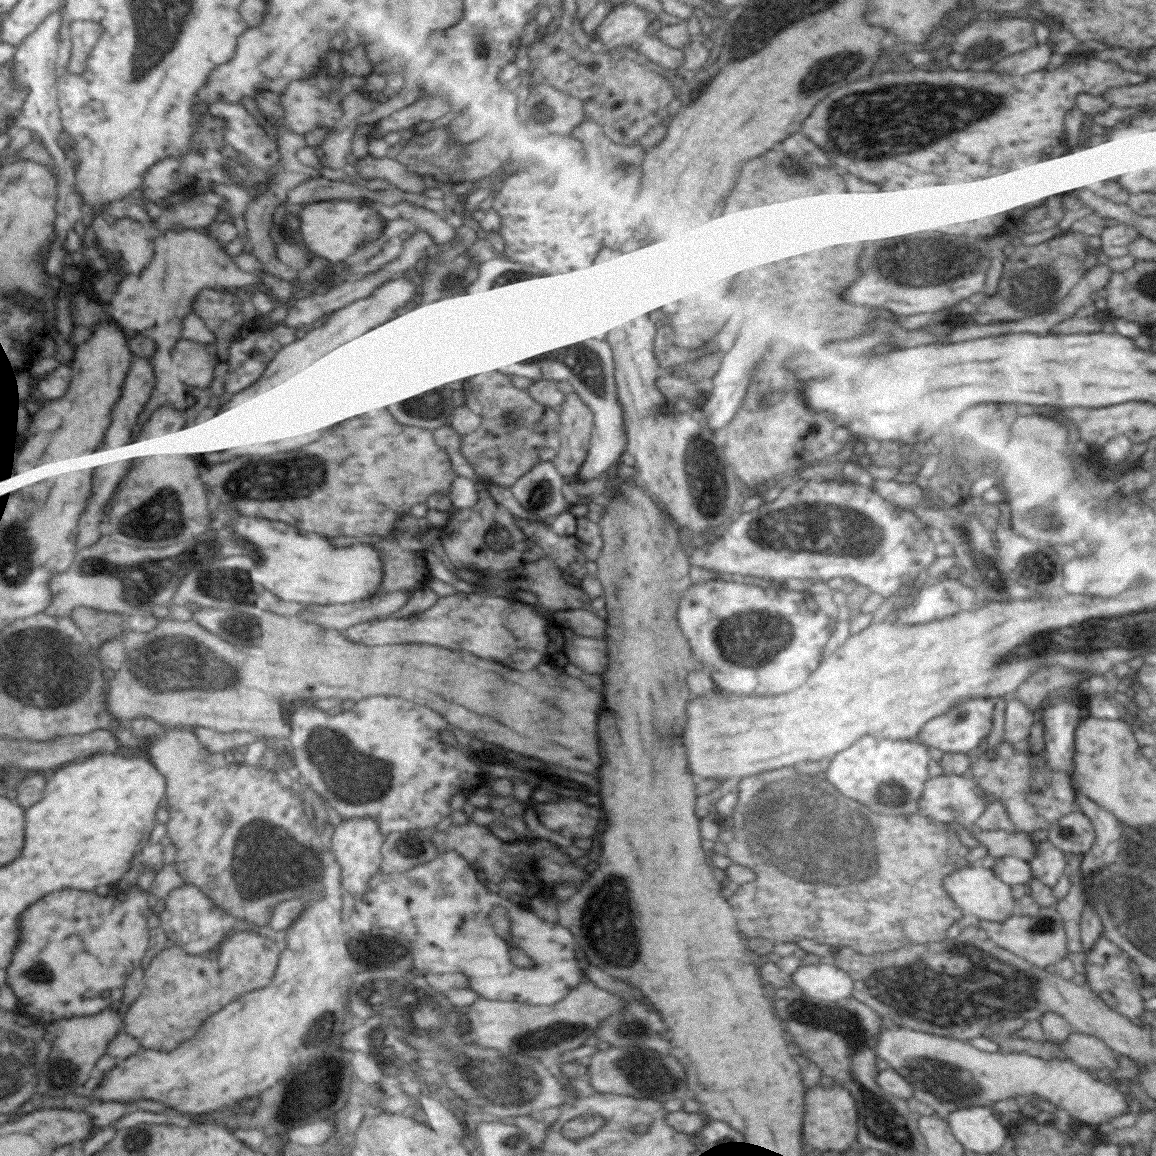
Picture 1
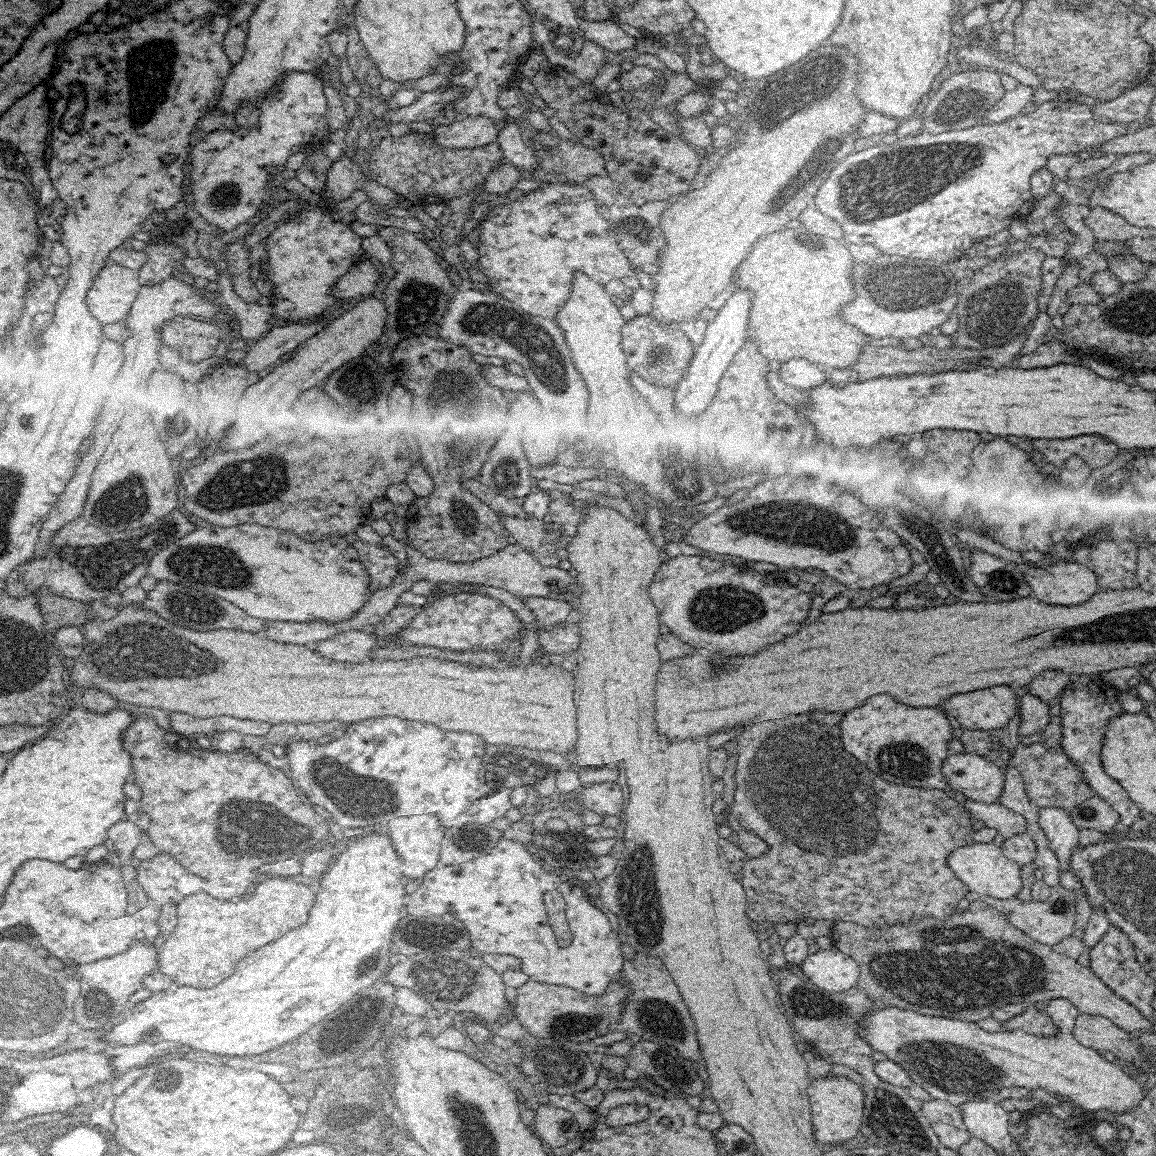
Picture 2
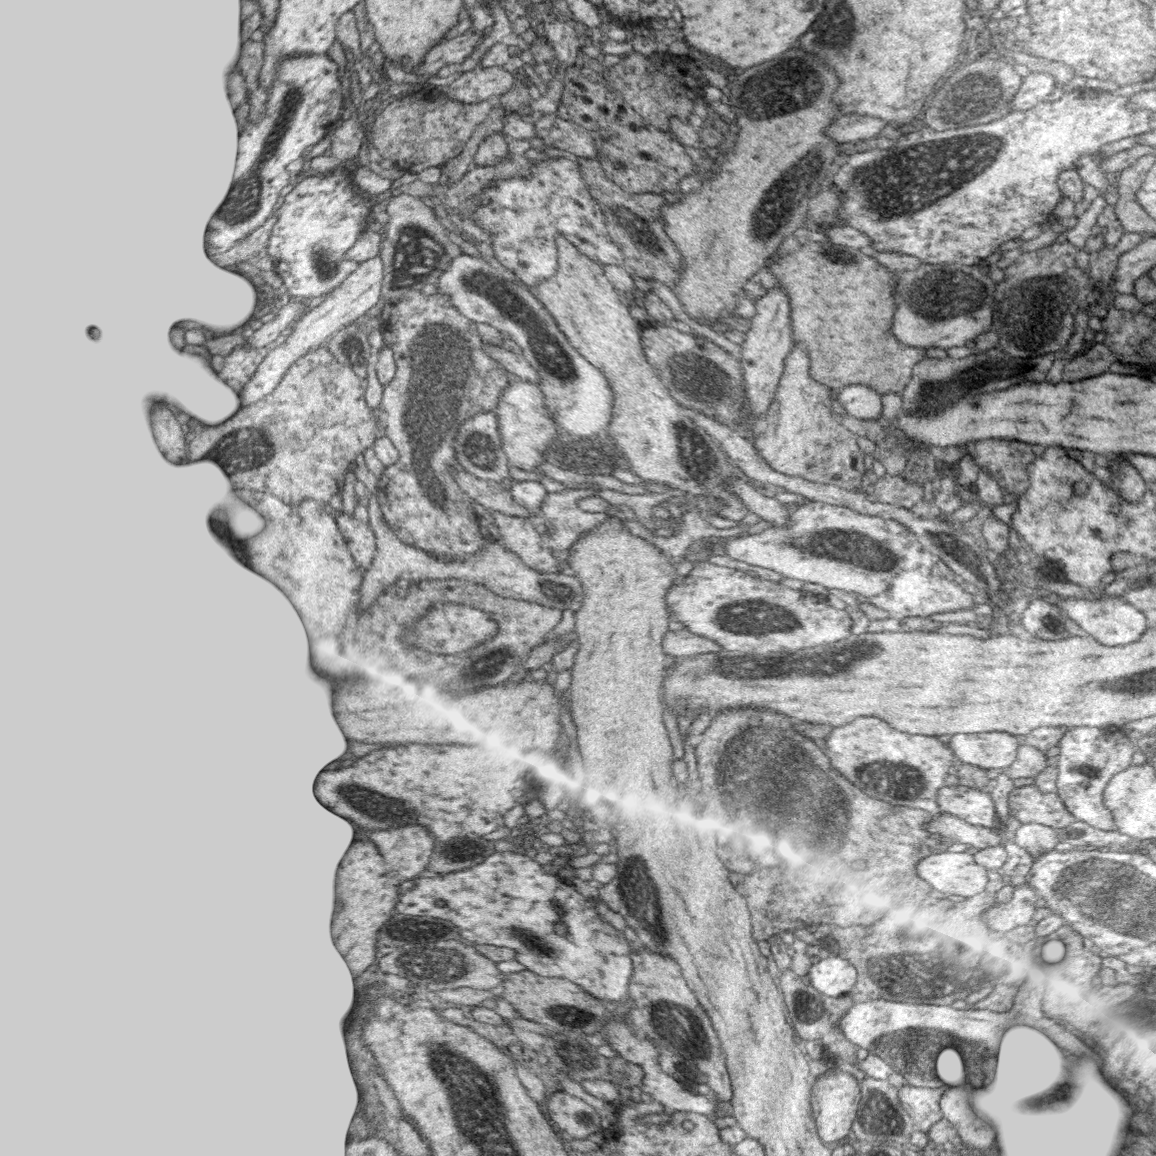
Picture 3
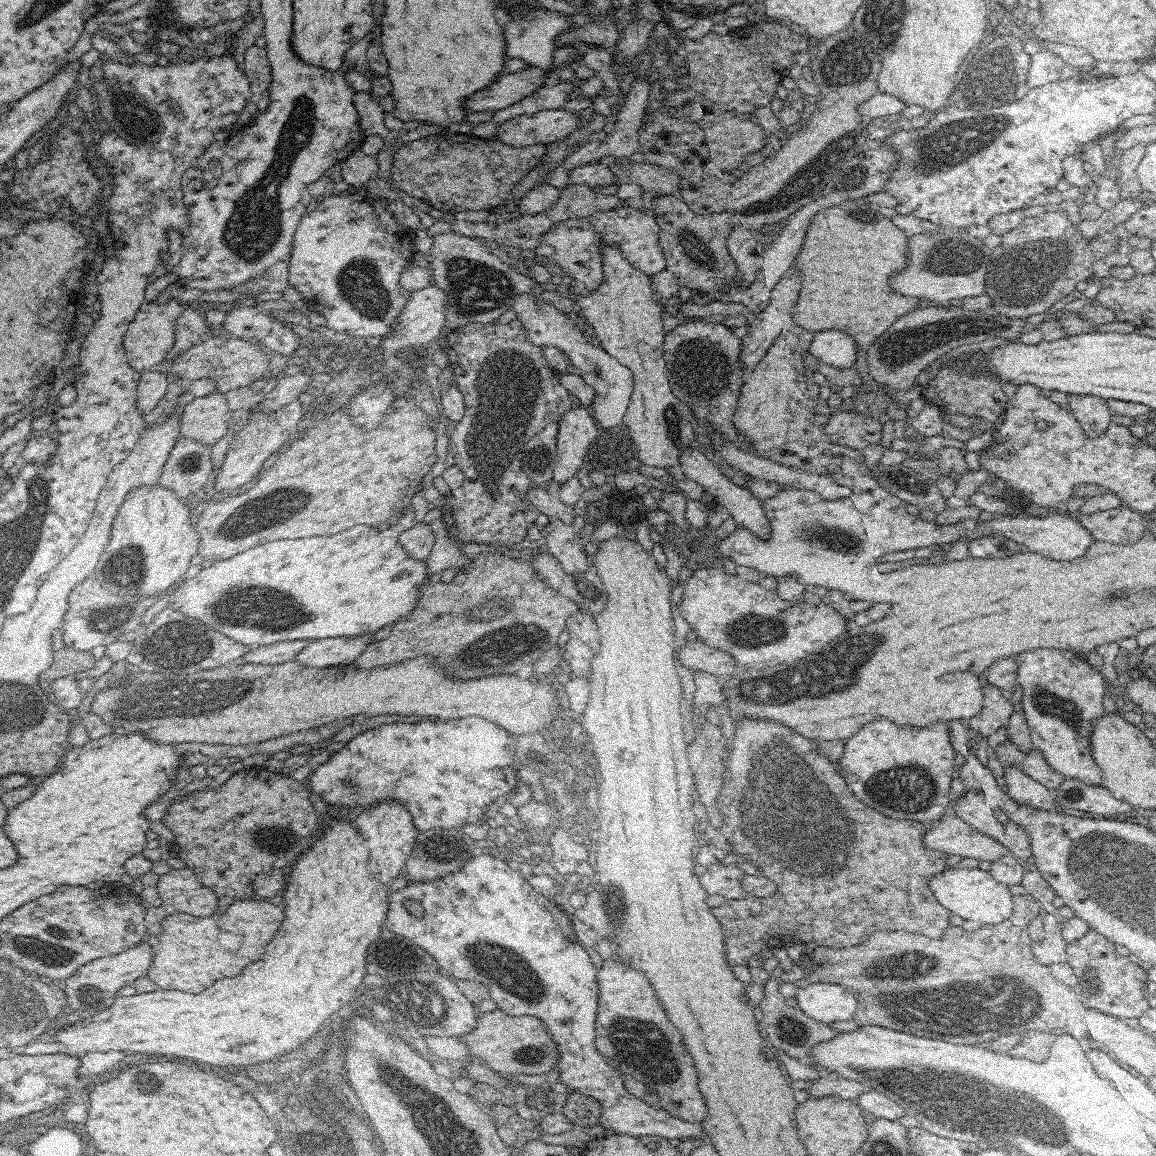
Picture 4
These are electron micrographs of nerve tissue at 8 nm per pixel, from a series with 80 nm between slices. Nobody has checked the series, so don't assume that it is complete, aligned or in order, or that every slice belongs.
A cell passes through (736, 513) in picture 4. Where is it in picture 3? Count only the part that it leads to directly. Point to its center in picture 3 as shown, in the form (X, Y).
(770, 508)

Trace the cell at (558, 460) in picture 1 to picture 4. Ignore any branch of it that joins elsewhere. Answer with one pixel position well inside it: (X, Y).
(575, 433)

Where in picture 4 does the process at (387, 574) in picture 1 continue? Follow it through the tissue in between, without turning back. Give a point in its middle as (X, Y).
(420, 543)

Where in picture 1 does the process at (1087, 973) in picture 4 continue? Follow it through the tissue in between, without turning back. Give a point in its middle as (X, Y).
(1109, 975)

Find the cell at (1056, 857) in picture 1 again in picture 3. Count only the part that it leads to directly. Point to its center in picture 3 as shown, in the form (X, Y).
(1039, 839)

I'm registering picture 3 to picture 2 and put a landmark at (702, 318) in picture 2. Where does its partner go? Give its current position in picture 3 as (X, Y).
(732, 338)

